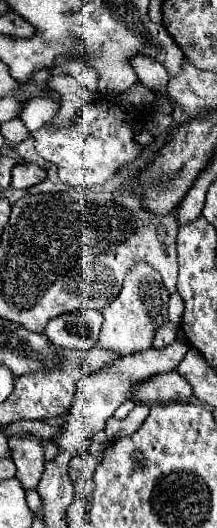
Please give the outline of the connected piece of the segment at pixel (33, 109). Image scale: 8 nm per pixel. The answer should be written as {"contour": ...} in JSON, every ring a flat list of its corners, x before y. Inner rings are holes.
{"contour":[[31,99,24,107,20,118,30,132,47,125,57,114,57,102,51,99]]}

